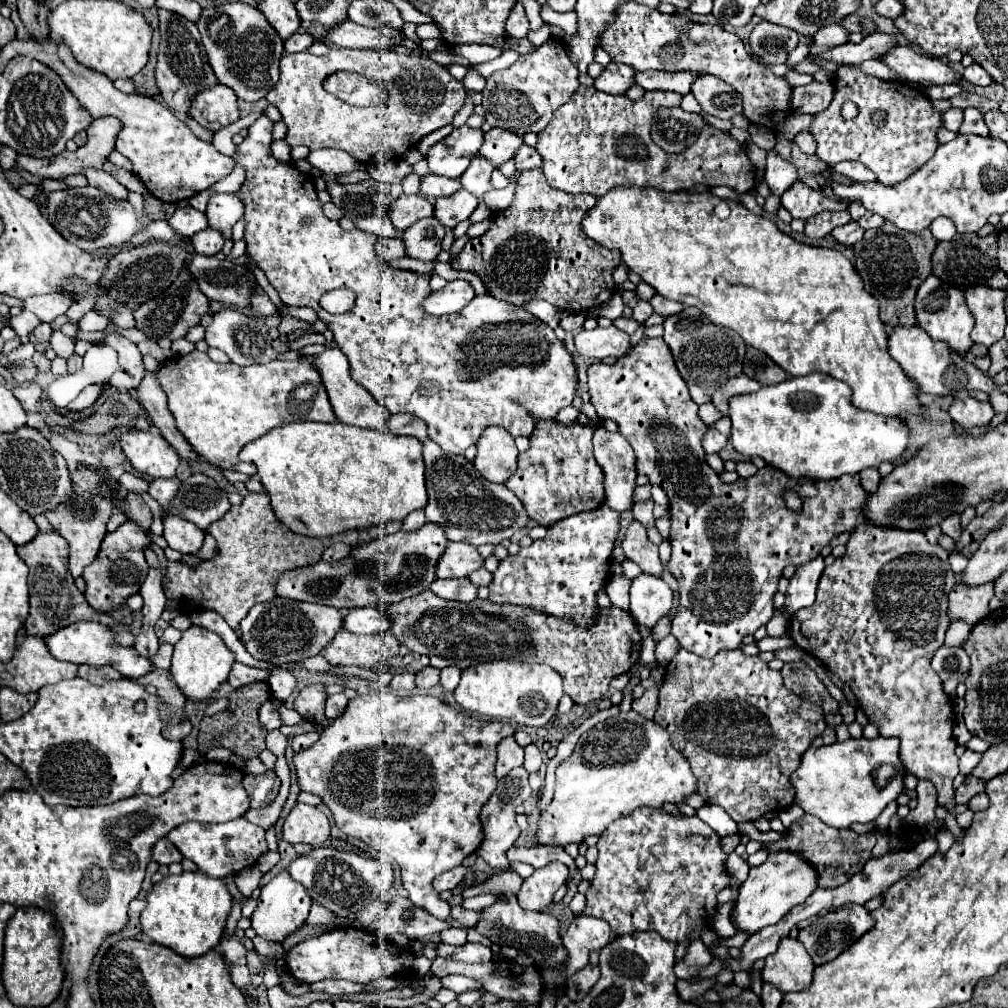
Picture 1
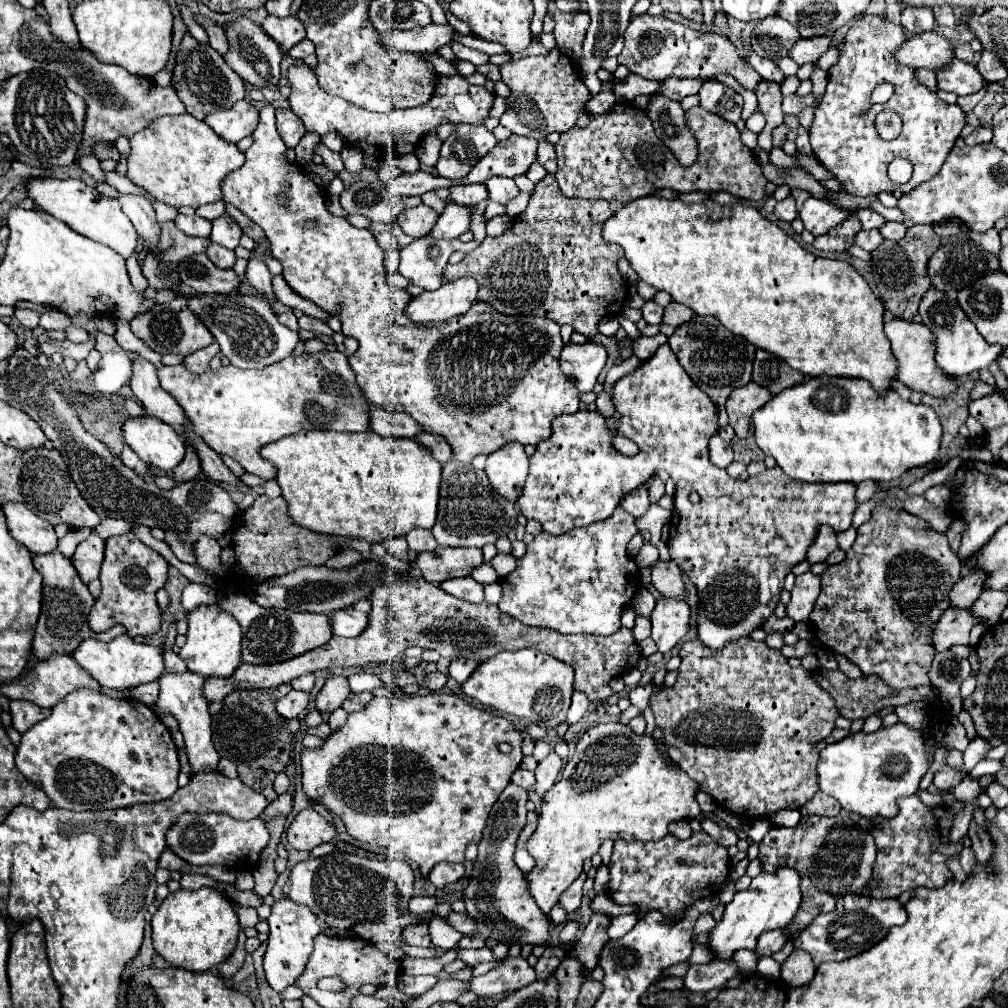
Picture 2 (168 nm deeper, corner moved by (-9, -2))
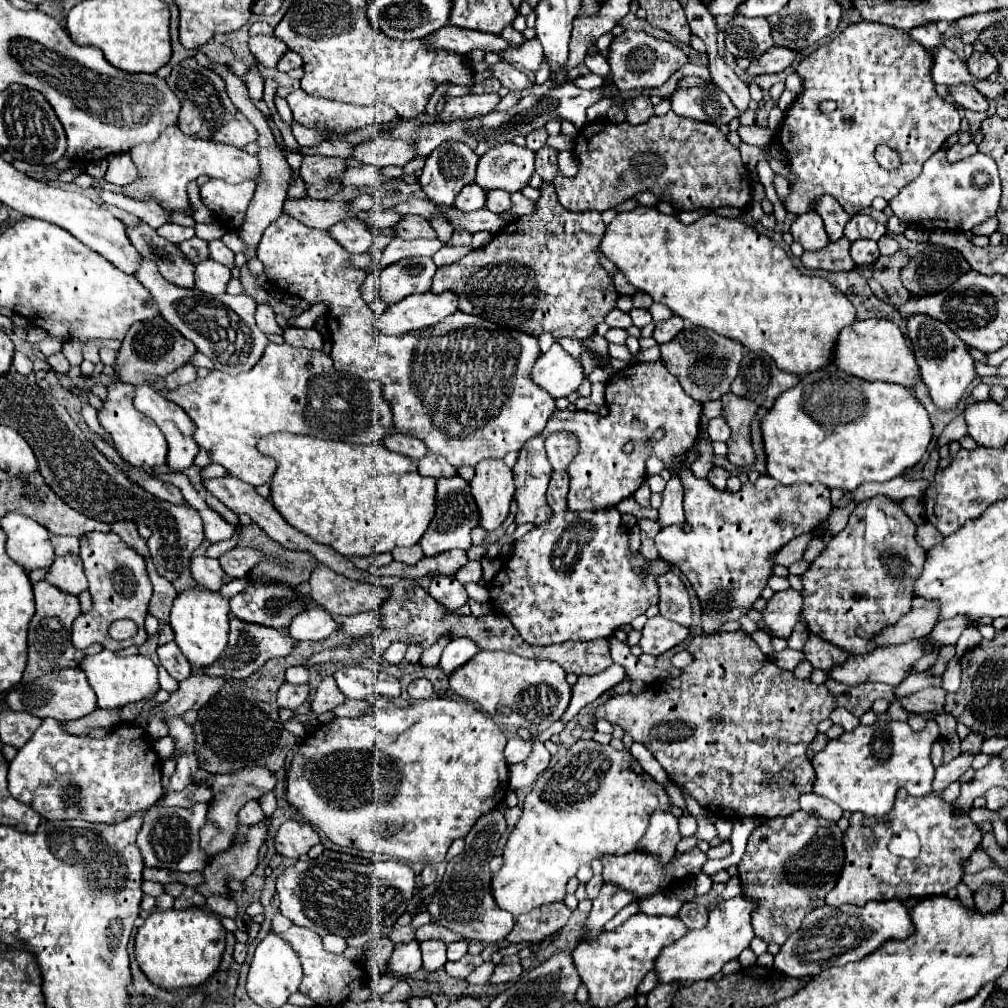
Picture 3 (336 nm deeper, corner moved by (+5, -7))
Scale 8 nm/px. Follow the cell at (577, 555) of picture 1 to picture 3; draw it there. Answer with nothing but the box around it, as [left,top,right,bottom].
[489,433,671,645]

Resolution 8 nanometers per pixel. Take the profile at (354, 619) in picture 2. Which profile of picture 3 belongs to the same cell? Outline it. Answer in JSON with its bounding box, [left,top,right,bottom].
[289,605,341,641]

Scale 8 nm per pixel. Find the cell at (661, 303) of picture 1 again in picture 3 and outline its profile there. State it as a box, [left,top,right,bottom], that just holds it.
[653,315,683,345]

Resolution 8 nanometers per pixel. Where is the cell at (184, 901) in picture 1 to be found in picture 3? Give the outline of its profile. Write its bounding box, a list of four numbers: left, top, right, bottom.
[135,909,225,989]

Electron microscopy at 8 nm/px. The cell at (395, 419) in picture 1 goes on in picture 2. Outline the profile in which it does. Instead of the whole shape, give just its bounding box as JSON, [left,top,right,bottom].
[417,432,451,464]

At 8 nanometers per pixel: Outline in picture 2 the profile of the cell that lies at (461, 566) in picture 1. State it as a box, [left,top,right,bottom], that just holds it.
[411,546,483,582]

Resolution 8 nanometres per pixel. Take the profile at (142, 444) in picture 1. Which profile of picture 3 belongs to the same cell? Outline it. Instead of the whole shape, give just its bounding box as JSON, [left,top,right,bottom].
[99,383,167,469]

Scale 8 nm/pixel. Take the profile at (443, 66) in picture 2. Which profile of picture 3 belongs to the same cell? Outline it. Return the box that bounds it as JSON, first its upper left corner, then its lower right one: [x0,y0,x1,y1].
[419,141,477,205]

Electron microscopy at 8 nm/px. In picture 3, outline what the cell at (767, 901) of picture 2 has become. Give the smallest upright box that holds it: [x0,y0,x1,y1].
[655,895,757,985]

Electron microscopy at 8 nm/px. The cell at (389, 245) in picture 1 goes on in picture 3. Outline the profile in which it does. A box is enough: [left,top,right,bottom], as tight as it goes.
[329,219,375,253]

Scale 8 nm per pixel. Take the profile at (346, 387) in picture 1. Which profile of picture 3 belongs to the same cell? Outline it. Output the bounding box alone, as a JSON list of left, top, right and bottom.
[383,433,427,459]

